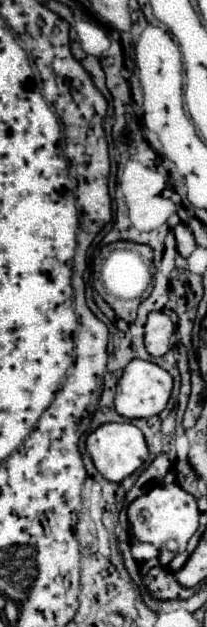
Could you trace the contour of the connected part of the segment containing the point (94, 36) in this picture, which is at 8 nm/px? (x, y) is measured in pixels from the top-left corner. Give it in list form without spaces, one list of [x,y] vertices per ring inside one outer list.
[[[81,19],[75,23],[75,29],[77,29],[79,41],[81,41],[81,47],[85,53],[99,57],[105,49],[109,49],[109,35],[103,25]]]

